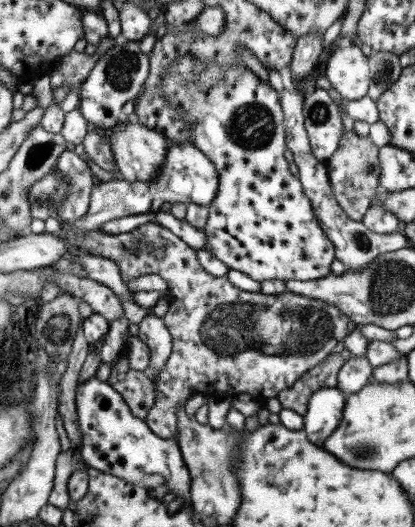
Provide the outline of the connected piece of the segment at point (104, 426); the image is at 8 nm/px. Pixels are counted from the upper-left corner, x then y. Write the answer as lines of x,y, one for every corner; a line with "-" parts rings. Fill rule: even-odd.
91,377
79,383
75,392
78,429
81,433
81,447
77,451
87,467
150,490
158,485
166,485
169,498
182,497
183,504
190,504
189,471
175,438
162,439
154,435
142,419
130,414
122,397
107,382

